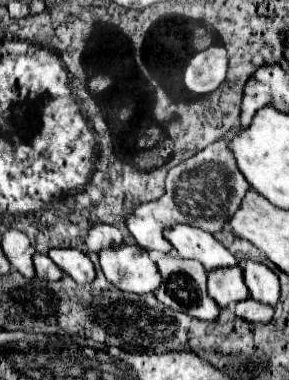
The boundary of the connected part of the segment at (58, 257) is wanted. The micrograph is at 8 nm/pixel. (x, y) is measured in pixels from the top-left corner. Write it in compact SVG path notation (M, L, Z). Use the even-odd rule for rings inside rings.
M52 248L48 256L78 284L86 284L94 280L94 264L92 260L82 252L74 248Z

